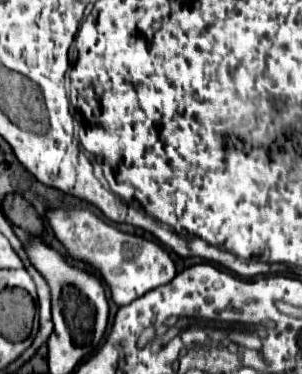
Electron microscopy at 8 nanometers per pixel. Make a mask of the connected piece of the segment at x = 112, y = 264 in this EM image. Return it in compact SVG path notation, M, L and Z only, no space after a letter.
M57 209L49 211L47 219L55 231L55 237L61 241L65 255L97 271L101 281L109 287L111 299L117 307L129 305L131 301L143 297L147 291L165 285L175 277L175 265L165 249L143 237L139 239L137 235L117 231L87 209Z

